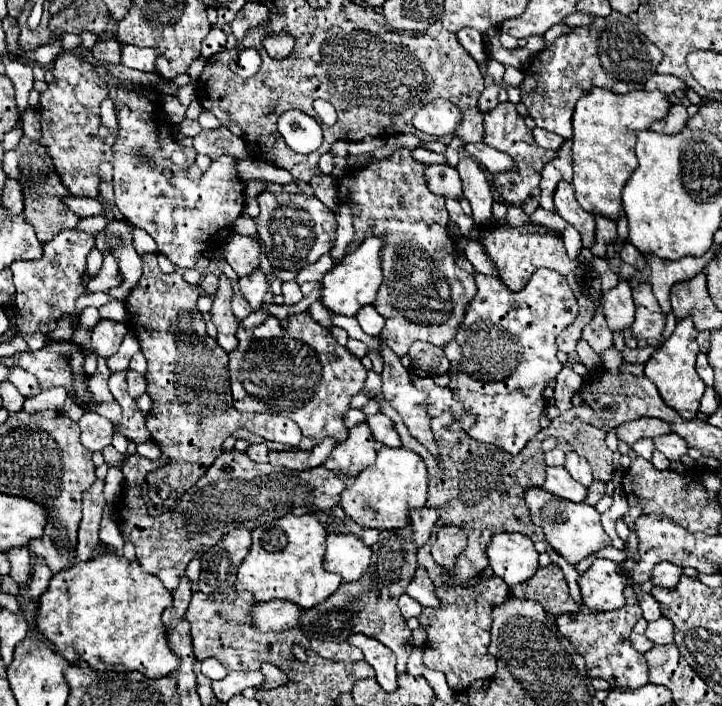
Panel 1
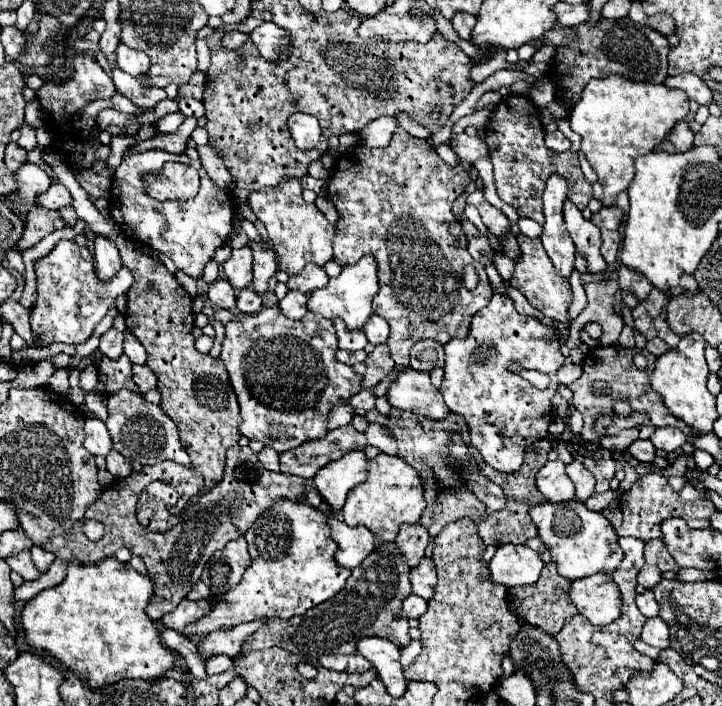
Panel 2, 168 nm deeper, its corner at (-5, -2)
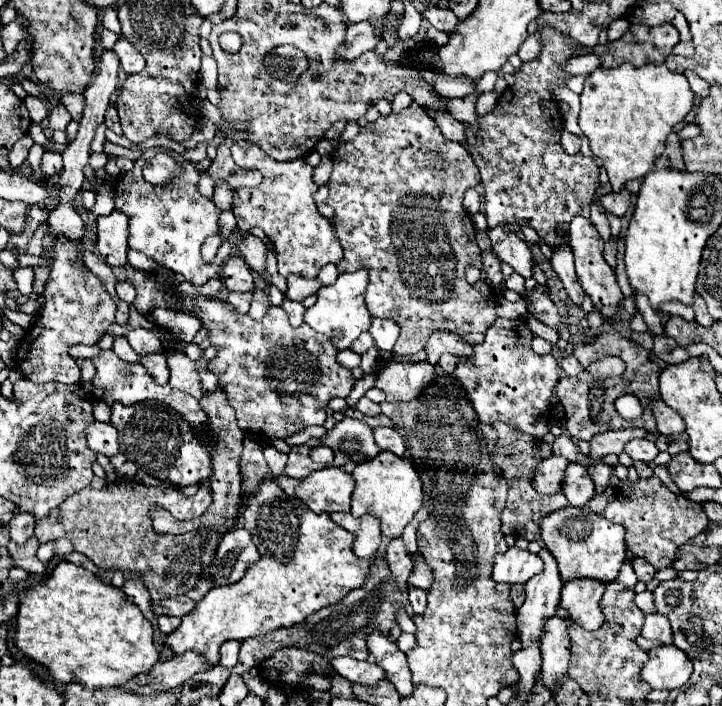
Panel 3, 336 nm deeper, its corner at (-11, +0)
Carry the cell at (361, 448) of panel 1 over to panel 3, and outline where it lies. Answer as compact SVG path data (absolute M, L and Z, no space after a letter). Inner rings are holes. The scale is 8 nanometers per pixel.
M322 468L304 478L294 494L316 514L350 512L350 496L354 490L354 480L342 468Z

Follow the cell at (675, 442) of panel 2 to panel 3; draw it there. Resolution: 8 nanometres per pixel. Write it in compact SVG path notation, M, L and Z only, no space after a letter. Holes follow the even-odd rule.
M652 400L652 414L656 418L656 426L660 434L676 436L684 432L684 422L676 410L672 410L664 400Z

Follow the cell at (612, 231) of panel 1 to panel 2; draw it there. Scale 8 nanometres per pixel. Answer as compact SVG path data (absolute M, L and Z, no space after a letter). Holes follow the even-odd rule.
M610 206L610 208L602 208L600 212L592 214L592 222L600 228L600 230L618 230L620 222L622 222L622 210L618 206Z

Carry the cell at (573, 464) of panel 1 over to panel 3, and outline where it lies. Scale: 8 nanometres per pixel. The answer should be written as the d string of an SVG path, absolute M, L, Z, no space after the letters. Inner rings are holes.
M568 464L562 478L562 494L568 498L570 506L586 506L586 502L594 496L594 484L580 464Z

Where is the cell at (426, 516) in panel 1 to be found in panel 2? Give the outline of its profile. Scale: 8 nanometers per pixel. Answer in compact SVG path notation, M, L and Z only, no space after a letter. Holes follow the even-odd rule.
M402 524L402 530L396 538L400 552L412 568L418 566L418 562L424 558L424 548L428 546L428 542L428 528L424 528L422 524Z

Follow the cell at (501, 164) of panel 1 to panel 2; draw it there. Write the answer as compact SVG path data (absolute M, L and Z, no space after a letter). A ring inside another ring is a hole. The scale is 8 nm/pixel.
M460 134L452 140L452 150L458 154L460 160L466 160L470 164L474 164L476 160L482 160L482 158L490 158L490 150L480 136L472 138L472 136Z

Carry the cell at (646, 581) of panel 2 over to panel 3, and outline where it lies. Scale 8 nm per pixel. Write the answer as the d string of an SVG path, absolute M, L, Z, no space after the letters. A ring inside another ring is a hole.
M634 558L634 572L636 572L636 576L638 576L638 580L642 580L642 582L648 582L648 580L652 580L654 578L654 574L656 574L656 568L652 568L644 558Z

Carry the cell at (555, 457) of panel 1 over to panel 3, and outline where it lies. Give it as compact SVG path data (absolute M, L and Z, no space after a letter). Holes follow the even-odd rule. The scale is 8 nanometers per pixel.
M564 434L558 436L558 438L554 440L554 444L552 444L552 452L558 454L558 456L568 458L570 462L576 462L576 456L578 456L578 448L576 448L574 440L568 438L568 436L564 436Z

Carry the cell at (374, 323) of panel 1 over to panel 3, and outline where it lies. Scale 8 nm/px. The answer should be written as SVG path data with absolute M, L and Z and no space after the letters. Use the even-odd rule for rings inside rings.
M372 318L372 326L370 326L370 334L374 338L374 346L382 352L392 352L398 334L400 334L400 326L394 320L380 320L380 318Z

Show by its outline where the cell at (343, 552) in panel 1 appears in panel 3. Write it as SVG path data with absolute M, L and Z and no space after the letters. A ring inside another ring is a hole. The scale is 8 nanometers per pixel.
M330 514L330 518L344 530L356 536L354 554L360 558L374 558L380 546L380 520L372 514L354 518L352 514Z

